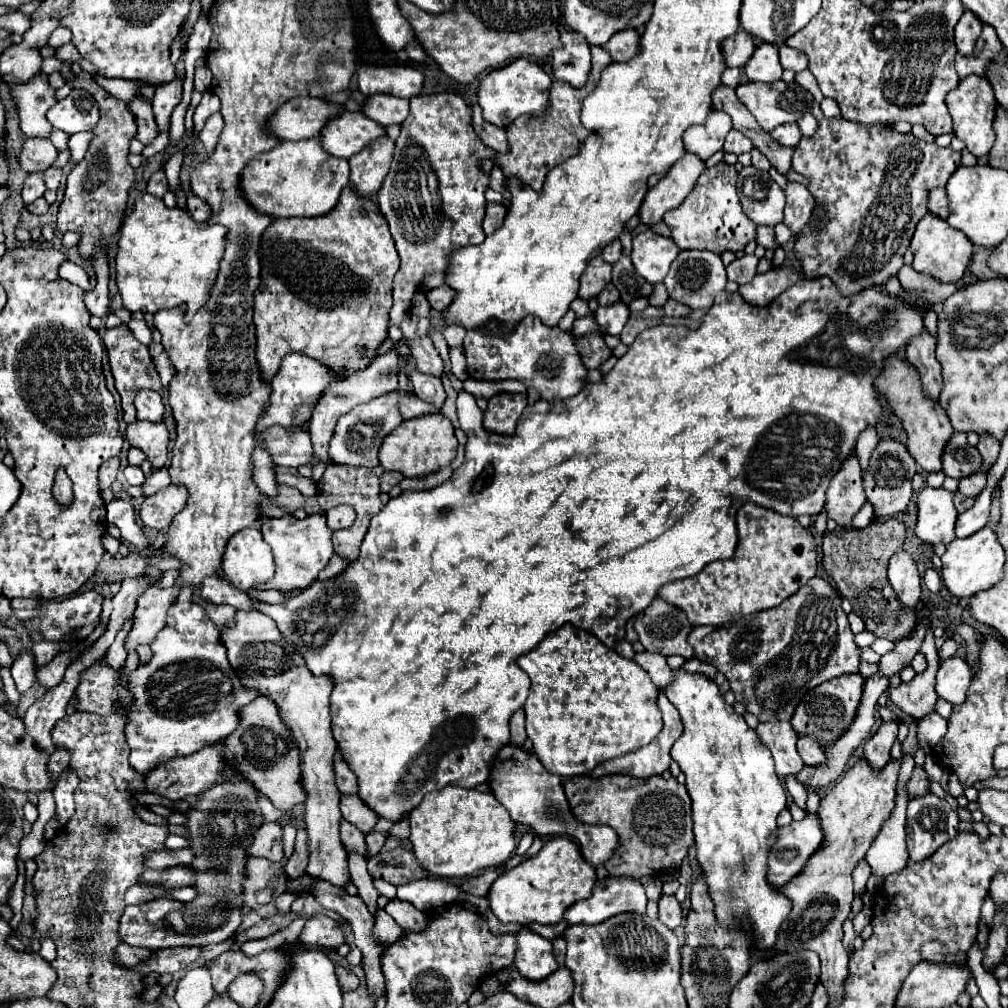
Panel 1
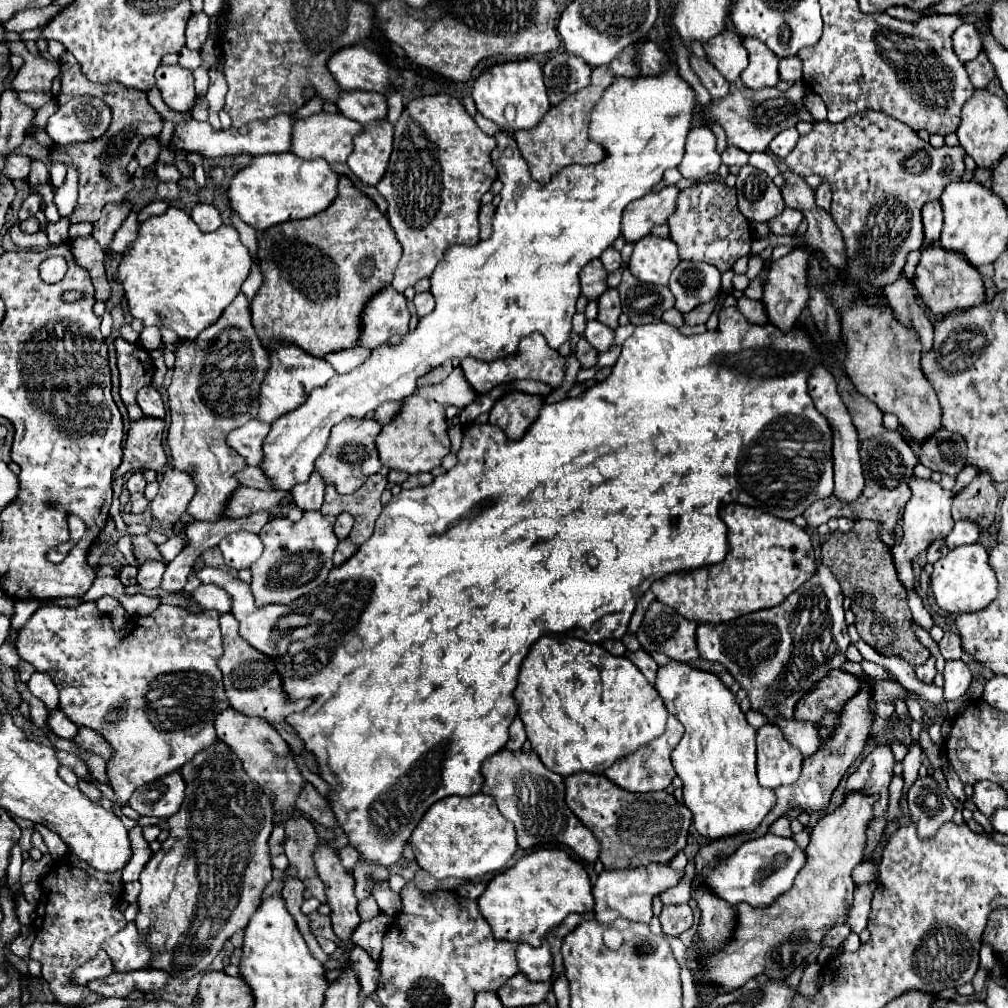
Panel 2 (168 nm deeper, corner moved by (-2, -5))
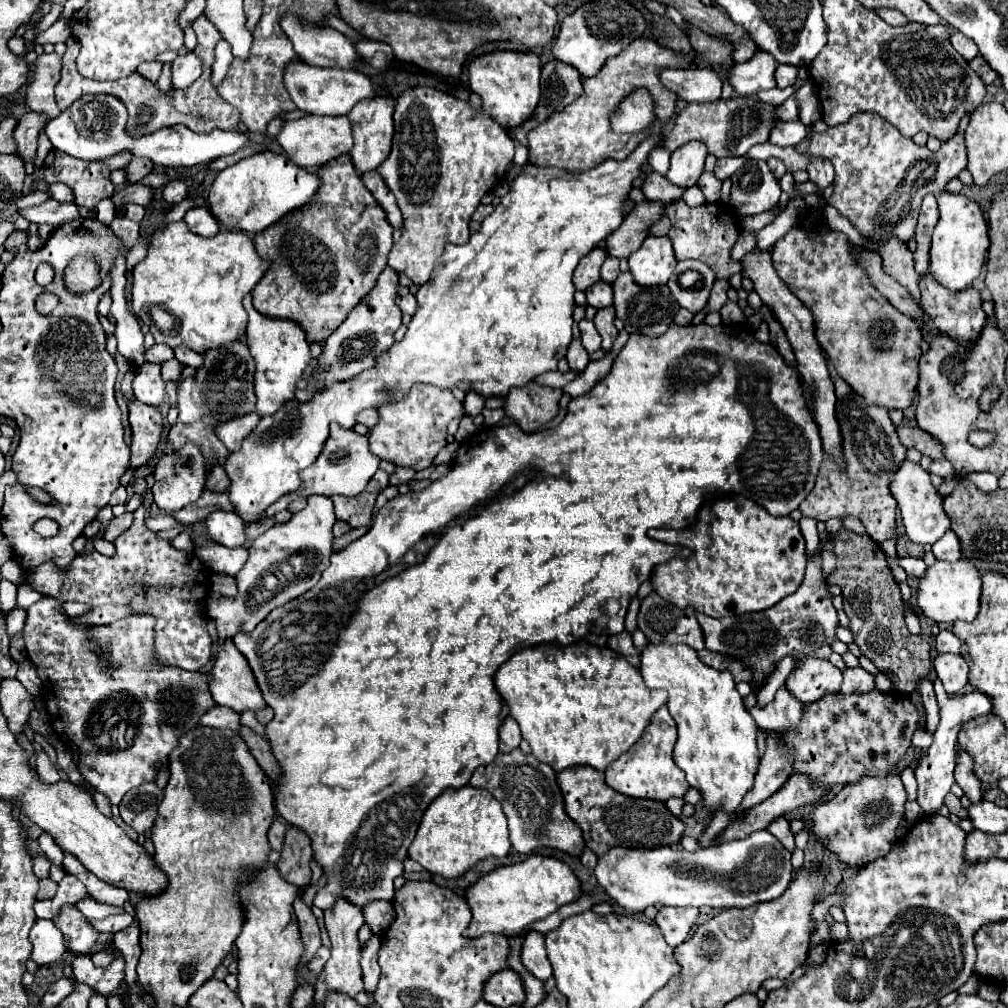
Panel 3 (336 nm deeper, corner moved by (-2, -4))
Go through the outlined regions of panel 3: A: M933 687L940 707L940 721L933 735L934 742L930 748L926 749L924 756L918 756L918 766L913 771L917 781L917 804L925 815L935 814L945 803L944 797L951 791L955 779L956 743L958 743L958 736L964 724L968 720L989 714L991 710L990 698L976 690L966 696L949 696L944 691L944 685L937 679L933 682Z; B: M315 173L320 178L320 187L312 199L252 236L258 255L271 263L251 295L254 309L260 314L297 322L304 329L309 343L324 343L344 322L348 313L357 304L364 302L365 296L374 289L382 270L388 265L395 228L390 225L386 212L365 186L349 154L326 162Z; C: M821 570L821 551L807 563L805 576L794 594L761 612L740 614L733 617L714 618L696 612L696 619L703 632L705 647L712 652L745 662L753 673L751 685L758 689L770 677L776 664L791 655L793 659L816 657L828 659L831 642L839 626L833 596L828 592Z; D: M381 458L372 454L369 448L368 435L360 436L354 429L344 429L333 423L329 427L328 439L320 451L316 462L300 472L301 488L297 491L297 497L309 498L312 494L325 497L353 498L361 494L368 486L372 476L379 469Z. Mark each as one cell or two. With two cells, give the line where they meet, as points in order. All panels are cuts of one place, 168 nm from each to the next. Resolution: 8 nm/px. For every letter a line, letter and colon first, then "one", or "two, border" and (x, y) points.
A: one
B: one
C: one
D: one

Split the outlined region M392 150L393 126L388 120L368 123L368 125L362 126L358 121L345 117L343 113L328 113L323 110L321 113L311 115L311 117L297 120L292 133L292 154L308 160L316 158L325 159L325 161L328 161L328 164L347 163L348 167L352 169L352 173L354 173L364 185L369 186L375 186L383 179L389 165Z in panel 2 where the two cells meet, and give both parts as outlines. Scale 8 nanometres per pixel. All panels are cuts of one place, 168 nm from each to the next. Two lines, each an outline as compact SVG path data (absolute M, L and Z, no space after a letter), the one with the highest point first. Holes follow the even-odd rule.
M323 110L296 121L292 133L291 153L302 159L325 159L328 164L347 163L348 156L355 148L355 138L363 132L364 126L358 121L345 117L343 113L328 113Z
M388 120L364 125L364 132L355 138L355 148L347 164L364 183L375 186L383 179L393 150L393 126Z

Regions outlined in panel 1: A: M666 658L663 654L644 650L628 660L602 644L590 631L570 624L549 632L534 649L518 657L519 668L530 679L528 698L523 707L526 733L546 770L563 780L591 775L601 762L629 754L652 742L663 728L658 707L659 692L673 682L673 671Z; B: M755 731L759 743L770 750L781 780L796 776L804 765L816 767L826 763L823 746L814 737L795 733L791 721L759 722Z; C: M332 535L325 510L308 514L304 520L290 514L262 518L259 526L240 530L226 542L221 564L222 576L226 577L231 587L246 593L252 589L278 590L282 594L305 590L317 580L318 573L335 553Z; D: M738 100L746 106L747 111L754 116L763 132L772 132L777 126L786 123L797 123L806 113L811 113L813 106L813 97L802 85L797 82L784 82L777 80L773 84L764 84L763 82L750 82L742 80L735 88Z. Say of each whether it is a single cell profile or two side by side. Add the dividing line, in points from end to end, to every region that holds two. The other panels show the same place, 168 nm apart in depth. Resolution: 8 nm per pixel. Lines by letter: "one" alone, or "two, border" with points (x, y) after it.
A: two, border (633, 661), (644, 670), (650, 680), (661, 690)
B: two, border (799, 736), (796, 740), (796, 748), (804, 764)
C: two, border (259, 526), (263, 540), (271, 550), (274, 569), (272, 576), (253, 588)
D: one

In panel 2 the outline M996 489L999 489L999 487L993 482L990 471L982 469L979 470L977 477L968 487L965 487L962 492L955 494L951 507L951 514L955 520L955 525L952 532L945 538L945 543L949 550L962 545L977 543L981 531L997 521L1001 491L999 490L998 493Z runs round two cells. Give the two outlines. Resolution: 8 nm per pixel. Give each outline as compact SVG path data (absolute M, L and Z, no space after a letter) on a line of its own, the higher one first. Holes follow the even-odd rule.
M982 469L968 487L955 494L951 514L955 521L976 520L981 530L987 529L997 521L1001 491L992 480L990 471Z
M961 519L955 521L952 532L945 538L949 550L962 545L977 543L981 534L981 525L976 520Z

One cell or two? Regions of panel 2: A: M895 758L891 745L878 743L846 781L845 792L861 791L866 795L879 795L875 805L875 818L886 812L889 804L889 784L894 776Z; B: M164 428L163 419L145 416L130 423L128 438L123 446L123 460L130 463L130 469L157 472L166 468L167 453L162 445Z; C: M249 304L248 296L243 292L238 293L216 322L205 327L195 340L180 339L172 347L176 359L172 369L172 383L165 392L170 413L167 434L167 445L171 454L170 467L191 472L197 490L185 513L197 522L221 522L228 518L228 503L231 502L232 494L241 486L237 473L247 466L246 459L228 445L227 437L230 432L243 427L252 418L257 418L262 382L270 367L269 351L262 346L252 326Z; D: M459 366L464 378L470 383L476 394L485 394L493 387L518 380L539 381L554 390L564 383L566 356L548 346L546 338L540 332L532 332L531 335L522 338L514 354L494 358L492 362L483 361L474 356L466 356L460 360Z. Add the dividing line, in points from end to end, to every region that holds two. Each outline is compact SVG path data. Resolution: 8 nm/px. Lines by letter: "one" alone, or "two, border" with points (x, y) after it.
A: one
B: one
C: one
D: one

